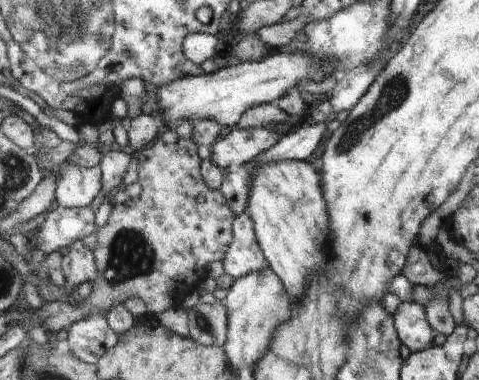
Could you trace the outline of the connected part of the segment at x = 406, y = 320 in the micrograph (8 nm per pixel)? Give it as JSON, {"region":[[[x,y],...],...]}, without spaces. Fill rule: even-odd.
{"region":[[[401,302],[394,315],[398,337],[412,351],[418,352],[431,346],[437,335],[426,318],[424,305],[418,302]]]}

